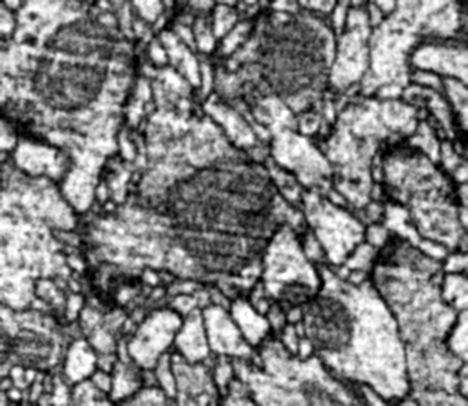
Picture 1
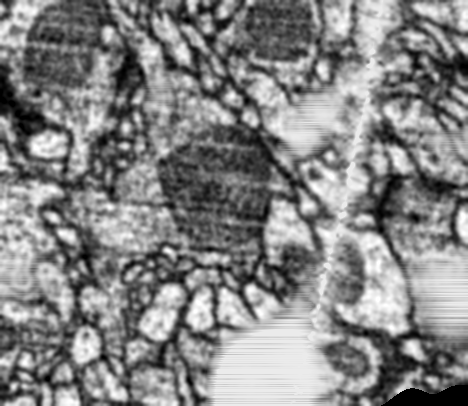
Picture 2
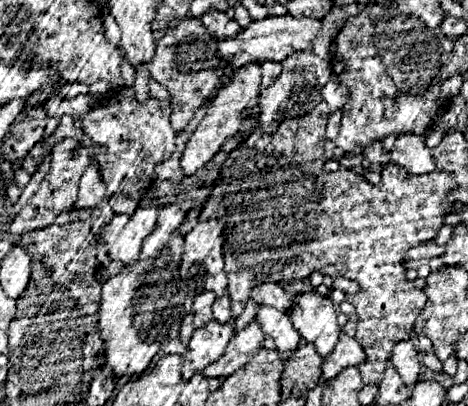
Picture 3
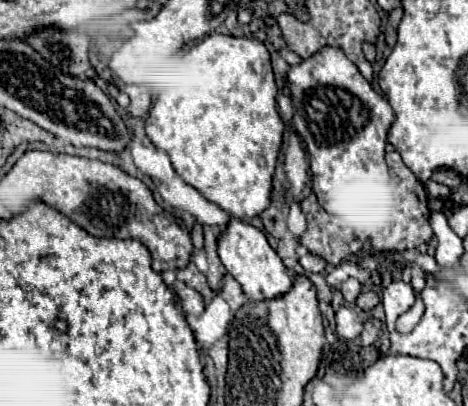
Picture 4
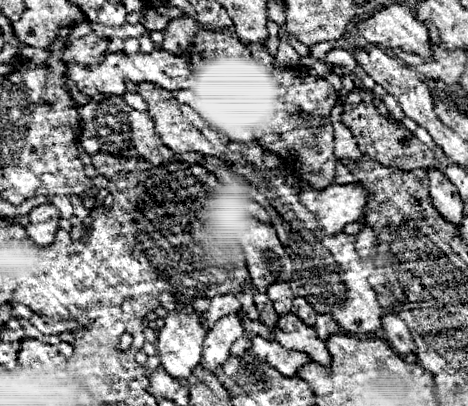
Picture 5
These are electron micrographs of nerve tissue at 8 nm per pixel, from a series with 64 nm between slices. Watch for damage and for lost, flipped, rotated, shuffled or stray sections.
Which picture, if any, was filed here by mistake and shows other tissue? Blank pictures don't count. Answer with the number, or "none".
4

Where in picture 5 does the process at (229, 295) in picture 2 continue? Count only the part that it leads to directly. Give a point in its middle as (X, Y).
(287, 361)

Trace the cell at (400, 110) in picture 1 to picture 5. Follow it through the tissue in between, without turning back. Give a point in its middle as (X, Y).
(290, 115)

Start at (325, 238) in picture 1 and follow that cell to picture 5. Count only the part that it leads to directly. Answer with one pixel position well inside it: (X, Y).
(334, 206)

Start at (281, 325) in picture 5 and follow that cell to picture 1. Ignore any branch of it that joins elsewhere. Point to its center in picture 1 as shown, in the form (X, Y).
(254, 327)

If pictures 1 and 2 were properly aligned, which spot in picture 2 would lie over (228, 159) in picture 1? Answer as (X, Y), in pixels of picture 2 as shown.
(223, 131)

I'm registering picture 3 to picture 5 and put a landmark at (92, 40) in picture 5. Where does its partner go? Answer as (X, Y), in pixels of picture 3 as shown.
(293, 1)

